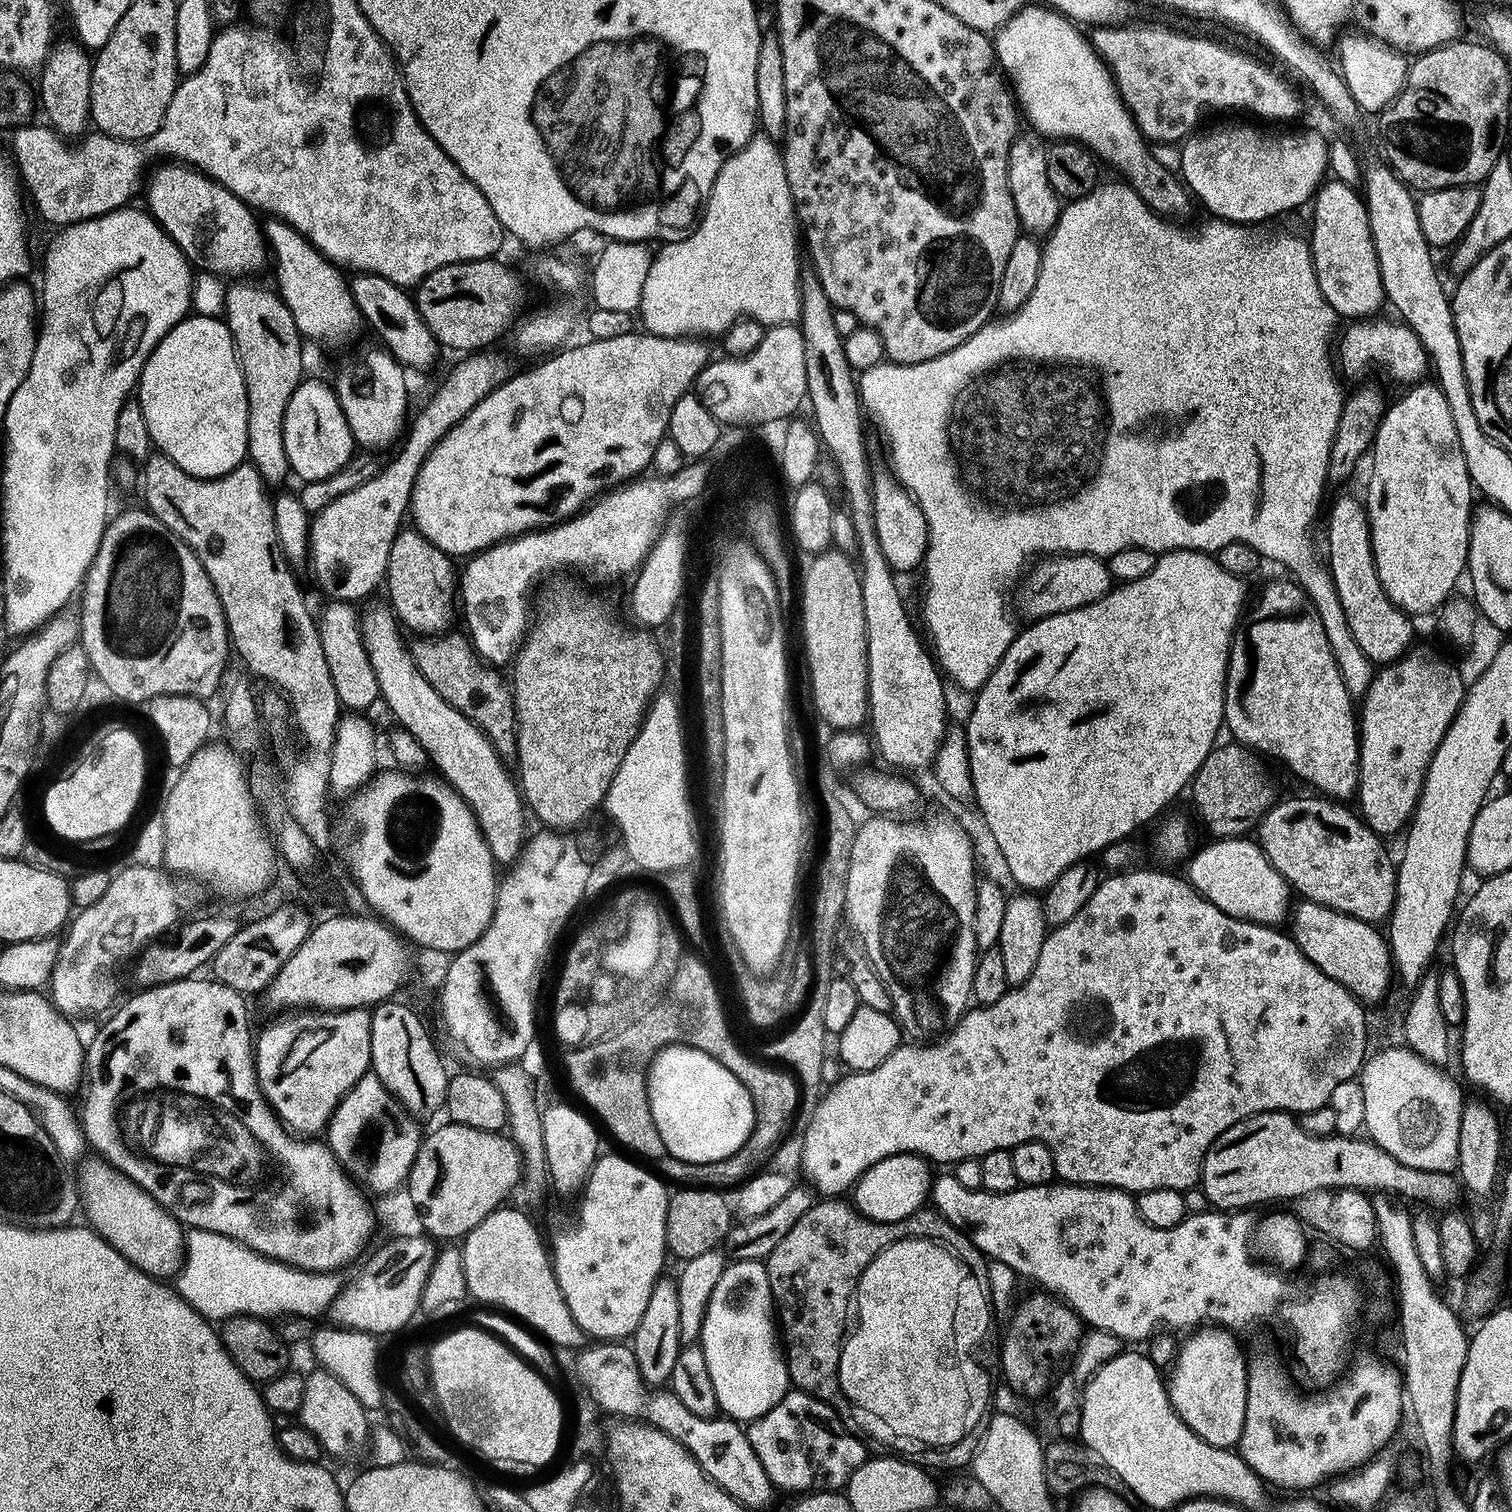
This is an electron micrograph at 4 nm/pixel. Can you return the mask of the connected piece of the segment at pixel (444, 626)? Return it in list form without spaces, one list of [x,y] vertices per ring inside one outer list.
[[[408,526],[396,533],[386,573],[387,599],[397,621],[407,631],[409,628],[412,634],[435,636],[451,629],[448,627],[452,615],[458,612],[458,572],[452,569],[452,564],[453,557],[428,543],[415,527]]]

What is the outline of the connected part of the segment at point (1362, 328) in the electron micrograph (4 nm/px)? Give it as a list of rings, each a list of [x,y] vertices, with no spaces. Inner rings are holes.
[[[1362,318],[1353,321],[1342,334],[1336,344],[1336,364],[1339,373],[1348,378],[1364,375],[1377,365],[1386,368],[1389,374],[1400,382],[1412,384],[1417,381],[1418,374],[1429,369],[1429,357],[1415,332],[1399,321],[1380,320],[1381,318]]]

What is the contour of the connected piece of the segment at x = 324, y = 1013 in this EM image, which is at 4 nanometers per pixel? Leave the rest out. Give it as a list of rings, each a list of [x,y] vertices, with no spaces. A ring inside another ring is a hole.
[[[369,1009],[312,1010],[307,1016],[308,1024],[268,1024],[254,1040],[260,1093],[281,1124],[301,1138],[312,1138],[325,1131],[338,1102],[372,1066]]]

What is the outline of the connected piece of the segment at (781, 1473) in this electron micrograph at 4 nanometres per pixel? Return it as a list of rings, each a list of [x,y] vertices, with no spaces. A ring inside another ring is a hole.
[[[789,1390],[778,1406],[747,1425],[750,1446],[754,1446],[762,1470],[766,1470],[777,1489],[785,1488],[791,1494],[840,1490],[847,1485],[854,1470],[869,1459],[867,1446],[848,1432],[836,1411],[833,1405],[810,1394]]]

